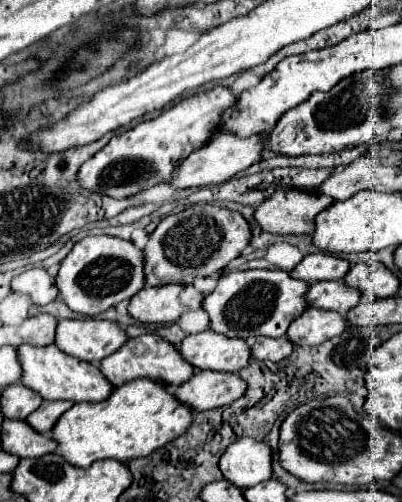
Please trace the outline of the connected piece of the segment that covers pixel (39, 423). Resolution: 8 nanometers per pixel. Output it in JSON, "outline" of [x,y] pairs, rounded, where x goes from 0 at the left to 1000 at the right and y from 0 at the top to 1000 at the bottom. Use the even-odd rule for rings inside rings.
{"outline":[[[102,801],[102,809],[72,825],[62,837],[67,845],[77,845],[77,853],[87,853],[97,865],[122,865],[127,853],[137,849],[137,841],[147,837],[147,829],[172,817],[182,809],[182,801]]]}

